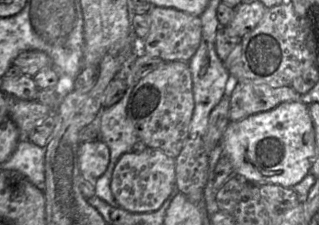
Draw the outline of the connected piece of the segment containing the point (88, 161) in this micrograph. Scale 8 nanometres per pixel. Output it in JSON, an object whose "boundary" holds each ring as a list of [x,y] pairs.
{"boundary":[[[101,139],[81,143],[79,147],[79,165],[84,176],[96,183],[102,176],[110,162],[110,150]]]}

